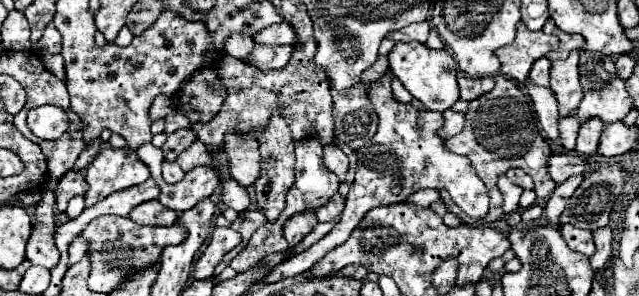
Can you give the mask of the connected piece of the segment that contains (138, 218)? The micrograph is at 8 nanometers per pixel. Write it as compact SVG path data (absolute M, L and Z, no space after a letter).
M158 199L146 201L138 207L134 207L134 211L130 211L128 215L130 219L134 219L134 223L140 225L162 225L162 227L172 227L176 223L178 213L174 209L164 207Z

